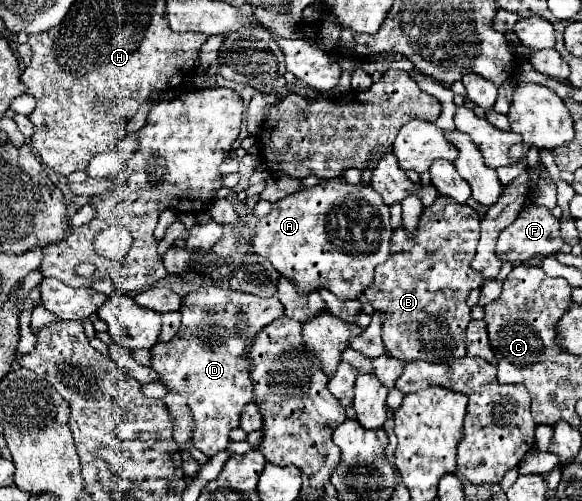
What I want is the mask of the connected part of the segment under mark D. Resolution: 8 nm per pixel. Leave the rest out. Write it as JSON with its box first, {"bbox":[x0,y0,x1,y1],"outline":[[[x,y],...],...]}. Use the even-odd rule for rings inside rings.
{"bbox":[150,292,284,458],"outline":[[[234,292],[226,302],[226,308],[222,308],[216,314],[224,314],[224,310],[230,314],[244,314],[248,318],[250,322],[248,336],[236,330],[236,316],[228,316],[228,322],[214,322],[216,310],[198,310],[202,318],[184,320],[182,332],[178,336],[174,336],[170,342],[158,342],[154,350],[150,350],[150,366],[156,370],[158,380],[166,386],[168,392],[176,392],[186,398],[194,420],[192,442],[208,458],[228,446],[230,442],[228,434],[232,432],[232,428],[238,428],[242,410],[246,408],[246,404],[254,400],[254,390],[248,374],[250,366],[246,356],[246,348],[252,344],[250,338],[272,320],[284,316],[282,302],[278,302],[276,296],[270,298],[252,296],[252,312],[250,312],[250,302],[248,304],[244,302],[242,308],[240,296],[236,296]],[[218,336],[228,340],[218,340]]]}

